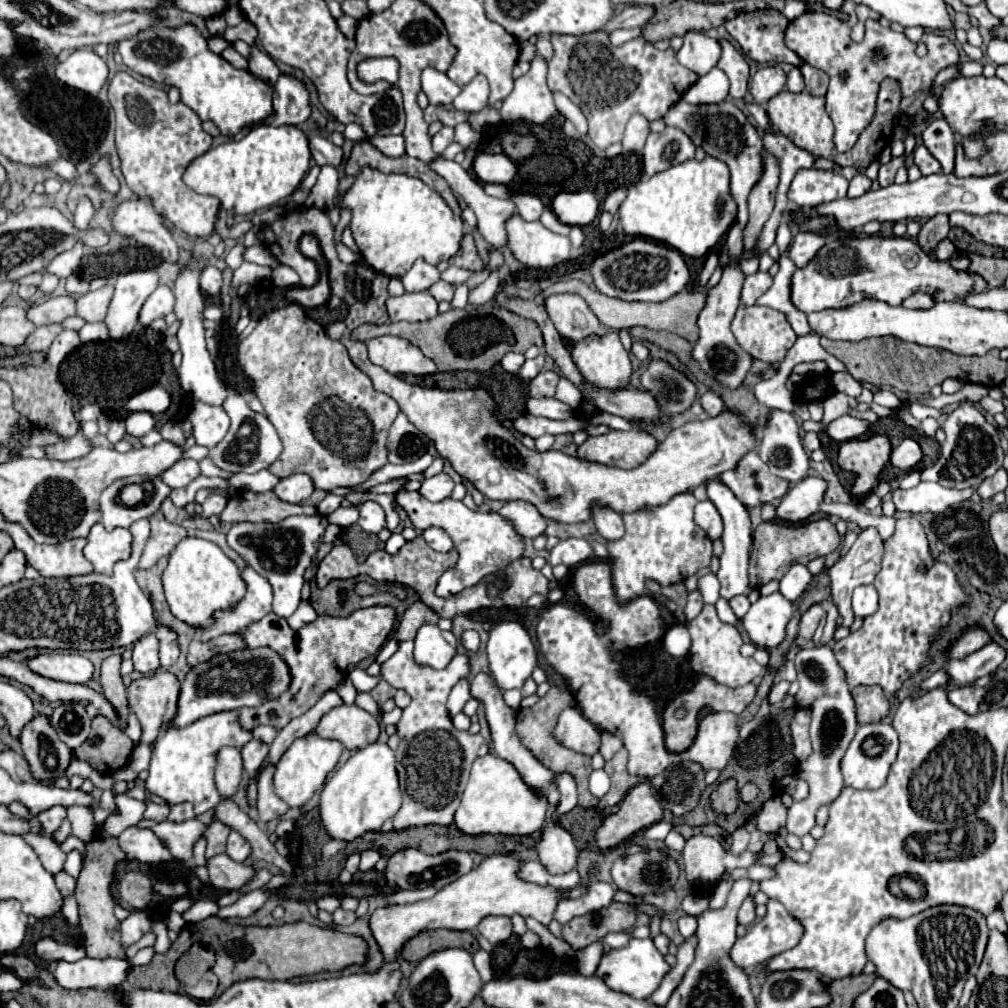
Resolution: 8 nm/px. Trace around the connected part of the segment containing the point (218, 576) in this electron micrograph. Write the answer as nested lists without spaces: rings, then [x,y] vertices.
[[[184,538],[174,548],[162,574],[162,584],[172,614],[194,628],[210,626],[216,610],[234,608],[246,592],[246,584],[242,582],[236,564],[216,544],[202,538]]]

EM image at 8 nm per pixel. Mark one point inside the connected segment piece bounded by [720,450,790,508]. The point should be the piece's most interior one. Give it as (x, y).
(751, 481)

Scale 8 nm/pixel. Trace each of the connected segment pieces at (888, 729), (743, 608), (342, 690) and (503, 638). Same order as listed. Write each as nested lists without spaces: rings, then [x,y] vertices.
[[[874,722],[874,724],[858,726],[856,736],[852,738],[852,742],[850,742],[850,746],[840,762],[844,786],[856,788],[856,790],[880,788],[886,782],[886,776],[888,776],[892,762],[896,760],[896,752],[898,752],[898,734],[890,724]]]
[[[736,596],[736,598],[730,600],[730,606],[732,606],[732,610],[734,610],[734,614],[736,614],[738,618],[744,618],[744,614],[746,614],[748,608],[750,608],[750,602],[748,602],[746,596]]]
[[[346,678],[346,680],[342,680],[334,690],[342,696],[344,704],[352,704],[352,702],[354,702],[354,698],[356,698],[356,688],[352,686],[352,682],[350,682],[348,678]]]
[[[500,622],[488,640],[488,662],[502,690],[522,688],[532,676],[538,658],[528,632],[518,622]]]

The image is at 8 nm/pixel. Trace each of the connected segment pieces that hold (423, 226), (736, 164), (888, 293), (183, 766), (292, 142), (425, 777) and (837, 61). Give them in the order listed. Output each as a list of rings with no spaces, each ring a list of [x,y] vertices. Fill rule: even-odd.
[[[368,166],[360,168],[360,172],[354,176],[354,184],[344,192],[342,208],[348,208],[352,212],[350,230],[364,260],[376,272],[382,272],[386,276],[396,276],[396,278],[404,276],[418,258],[424,258],[434,266],[442,260],[450,260],[458,252],[462,234],[466,230],[462,218],[454,216],[448,204],[444,202],[444,198],[422,180],[406,174],[384,174]]]
[[[680,98],[662,118],[666,126],[680,128],[684,134],[690,136],[696,148],[704,148],[704,152],[712,158],[718,158],[728,164],[730,168],[730,190],[738,204],[738,224],[744,228],[748,224],[748,208],[746,198],[752,190],[752,186],[758,182],[762,174],[762,138],[756,132],[756,128],[748,122],[748,118],[742,114],[742,110],[732,104],[730,100],[724,100],[720,104],[702,104],[692,106],[684,98]]]
[[[858,236],[826,240],[822,250],[792,278],[792,302],[798,310],[810,314],[826,308],[848,308],[860,300],[882,300],[890,306],[902,304],[914,292],[938,292],[940,300],[962,300],[970,292],[986,290],[986,280],[978,274],[956,272],[948,260],[932,262],[916,242],[908,238]]]
[[[218,712],[200,718],[186,728],[170,728],[162,732],[154,742],[152,762],[148,770],[150,776],[144,786],[152,794],[164,798],[168,804],[192,802],[196,814],[212,810],[222,800],[214,786],[218,750],[224,746],[244,746],[248,740],[252,740],[252,732],[240,728],[238,712]]]
[[[260,126],[242,140],[224,142],[194,158],[184,172],[184,182],[198,194],[216,196],[224,210],[248,216],[256,210],[276,206],[280,200],[290,198],[308,168],[308,138],[300,128]]]
[[[400,642],[398,650],[382,664],[384,680],[394,686],[406,690],[410,696],[410,704],[404,708],[402,718],[398,722],[398,736],[400,744],[396,750],[396,770],[400,776],[402,788],[402,808],[392,818],[394,830],[406,830],[414,826],[428,826],[440,824],[450,826],[454,820],[454,812],[460,804],[462,792],[462,778],[470,774],[470,766],[476,760],[476,752],[482,746],[480,734],[460,732],[452,726],[450,716],[446,714],[446,698],[456,684],[456,680],[468,674],[468,658],[458,654],[452,662],[442,668],[434,670],[422,664],[416,664],[414,656],[414,642]]]
[[[846,2],[840,8],[840,14],[806,12],[788,24],[784,36],[786,46],[794,50],[806,64],[820,68],[830,76],[826,110],[834,122],[834,144],[838,152],[848,152],[856,144],[860,132],[870,124],[876,110],[876,94],[880,82],[886,76],[896,78],[900,82],[904,96],[912,96],[920,90],[930,90],[936,74],[942,68],[958,62],[958,50],[946,36],[924,32],[922,40],[928,46],[928,54],[920,58],[916,56],[914,42],[910,42],[904,34],[884,28],[876,20],[866,20],[864,38],[860,42],[854,42],[850,38],[850,32],[858,22],[854,6],[856,4]]]

